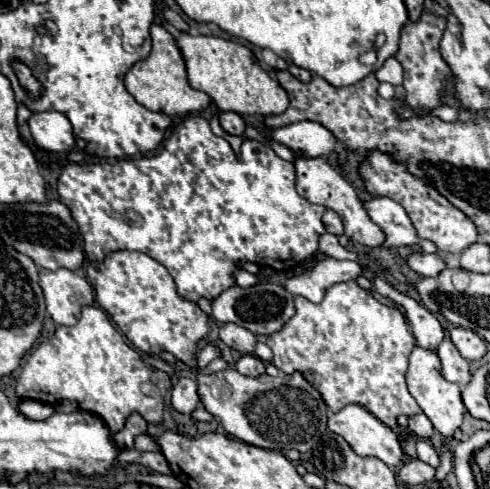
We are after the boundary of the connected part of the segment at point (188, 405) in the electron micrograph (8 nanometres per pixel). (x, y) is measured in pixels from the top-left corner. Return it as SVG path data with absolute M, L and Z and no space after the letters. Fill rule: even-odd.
M179 378L171 390L171 406L181 414L191 414L199 404L193 378Z

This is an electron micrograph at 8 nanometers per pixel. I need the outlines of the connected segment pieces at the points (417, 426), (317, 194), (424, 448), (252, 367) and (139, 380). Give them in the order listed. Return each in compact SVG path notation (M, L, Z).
M421 412L421 414L415 414L409 418L409 430L415 432L419 438L431 438L433 434L433 424L431 420Z
M295 158L295 170L297 170L297 192L299 192L299 196L307 198L313 204L335 210L343 220L345 236L349 240L359 242L359 244L369 246L369 248L383 246L385 232L369 218L361 198L353 190L353 186L335 168L331 168L331 164L327 160L323 160L323 158Z
M417 440L417 454L419 454L419 458L421 458L425 464L429 464L429 466L433 466L433 468L439 466L439 454L437 454L435 448L429 446L427 442Z
M245 354L245 356L241 356L241 358L237 360L235 368L237 368L241 374L251 376L251 378L257 378L257 376L265 374L265 366L263 366L263 362L261 362L257 356L253 356L253 354Z
M99 306L83 308L75 326L59 326L51 340L31 350L15 386L19 398L43 404L77 400L83 410L103 418L113 432L123 430L127 416L133 412L141 414L149 424L159 424L169 390L169 374L145 364Z

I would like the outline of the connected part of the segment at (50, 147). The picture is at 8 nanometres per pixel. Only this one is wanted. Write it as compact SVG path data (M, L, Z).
M35 112L27 120L35 144L47 152L65 152L75 146L75 136L71 124L61 112Z

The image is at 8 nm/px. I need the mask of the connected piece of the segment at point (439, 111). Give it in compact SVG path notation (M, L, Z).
M437 106L435 110L431 110L433 116L439 116L445 122L455 122L459 118L459 108L451 108L451 106Z

